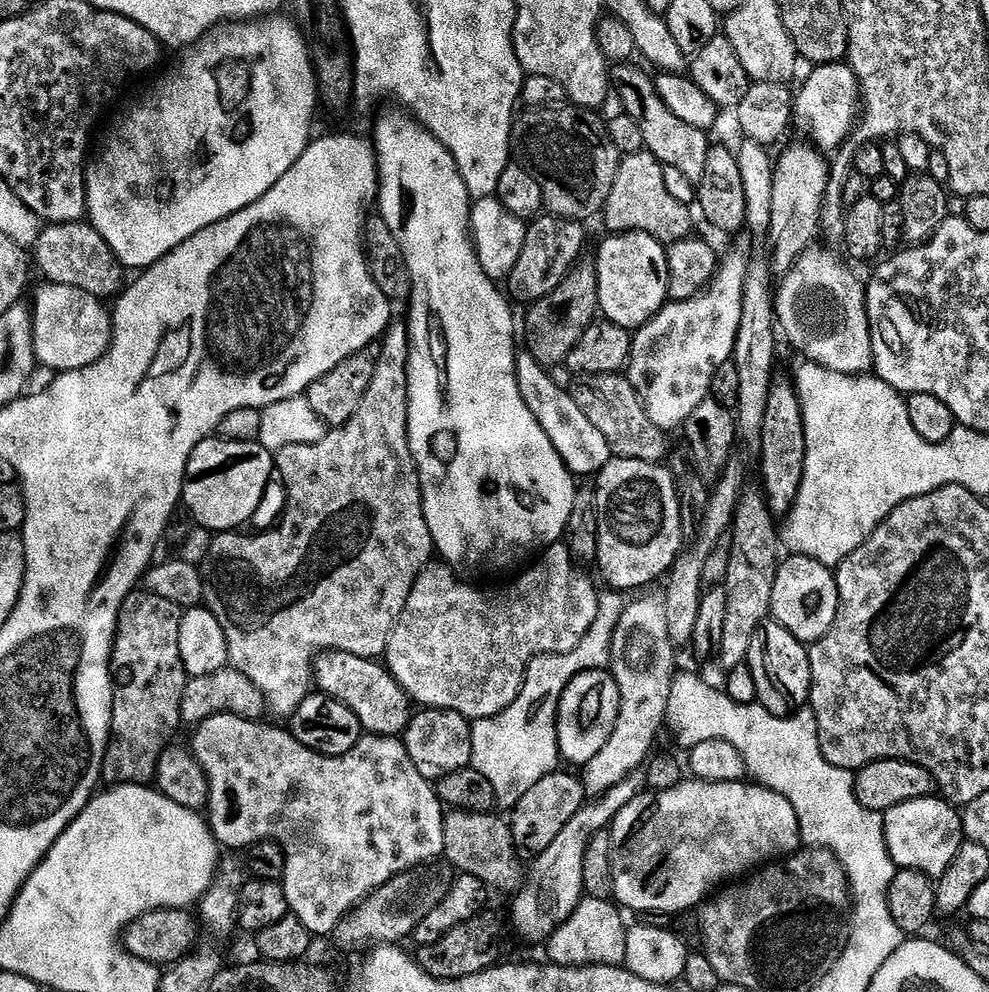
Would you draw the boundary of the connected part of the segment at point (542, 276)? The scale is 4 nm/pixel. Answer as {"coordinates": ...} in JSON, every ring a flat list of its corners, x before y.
{"coordinates":[[541,214,527,225,528,233,522,246,522,254,518,254,518,262,514,262,514,270,510,270,506,278,507,295,517,305,520,303,531,306,546,298,581,263,583,256,580,255,584,252,588,232,578,221,568,219,564,216]]}

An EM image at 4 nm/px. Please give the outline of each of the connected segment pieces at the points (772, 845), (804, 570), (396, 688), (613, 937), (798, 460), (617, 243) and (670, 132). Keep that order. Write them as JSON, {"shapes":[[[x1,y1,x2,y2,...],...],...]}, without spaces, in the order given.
{"shapes":[[[688,778,657,796,635,796,629,804,632,808,644,808,644,812,628,812,628,816,644,816,644,820,640,820,644,832,640,832,640,836,628,832,628,905,636,904,632,911,636,914,673,914,695,909,709,899,713,890,802,848,794,806,756,782,712,783]],[[789,555,779,565,777,577,774,578,771,619,777,620,794,638,798,638,805,646,817,644,834,626,834,618,838,614,840,595,836,585,836,574,809,556]],[[329,650,313,661,313,681,323,695,334,697,354,710,361,729,369,735,397,737,408,727,412,702,387,667,377,661]],[[609,899,581,900,574,914,546,941,547,959,553,964,574,968,623,965,628,928,620,914,621,909]],[[777,381,767,398,762,442,758,447,762,453,762,485,768,507,773,515,785,517,791,512,797,500,805,466,805,424,802,414,800,397,793,383]],[[622,232,607,237,609,240,600,248,600,258,595,259,598,274,598,298,603,319,629,330,639,330,660,313,669,299,668,253,665,245,645,232]],[[632,66,617,67,620,68,617,72,615,69,614,84,615,87,616,84,620,87,620,100,624,103,625,110,632,115,633,122,640,128,645,149,654,154,656,160,665,167,674,166,693,182,699,181,704,176,708,161,709,135,674,115,674,112,661,100,652,74,649,75,640,68,628,67]]]}

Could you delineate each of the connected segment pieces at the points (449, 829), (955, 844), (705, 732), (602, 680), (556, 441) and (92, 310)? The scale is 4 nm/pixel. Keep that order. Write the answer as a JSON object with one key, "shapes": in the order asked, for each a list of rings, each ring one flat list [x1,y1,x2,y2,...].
{"shapes":[[[469,810,449,811,444,817,443,859,457,873,478,878,489,889,516,890,521,887,522,872,520,876,520,860,512,843,512,829,507,819,499,820,494,815]],[[938,796,900,803,883,813,883,820,887,850,899,869,916,869,933,878,943,877,964,843,961,813]],[[679,671,669,683,666,720,679,735,678,742,684,750,691,750,708,740,722,740,738,751,744,746,744,716,740,716,740,704,725,691,716,690,692,672]],[[611,671,578,674,566,686,556,715,556,737,565,761,585,766,606,745,619,718,620,694]],[[527,350,517,355,516,377,520,382,520,393,526,404,530,406,534,418,538,418,542,430,546,430,554,450,558,450,564,465,573,477,595,477,608,465,609,460,613,459,611,447,602,436,602,431,582,414,571,391,567,387,559,388,548,374,550,374,549,369,540,365]],[[52,284,46,287,36,296,36,314,32,325,37,361,53,368,56,374,97,364,112,347,114,316,109,305,97,296,68,285]]]}

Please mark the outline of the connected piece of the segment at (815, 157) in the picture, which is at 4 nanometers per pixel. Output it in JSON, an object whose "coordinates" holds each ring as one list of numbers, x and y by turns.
{"coordinates":[[796,144,790,147,780,160,777,159,773,176,771,224,768,237,772,242,770,248,770,263,773,271,780,276,787,275,796,267,797,261,810,248,821,233,822,208,826,197,827,186,830,182,831,167,829,161,824,160,825,155,813,145]]}

